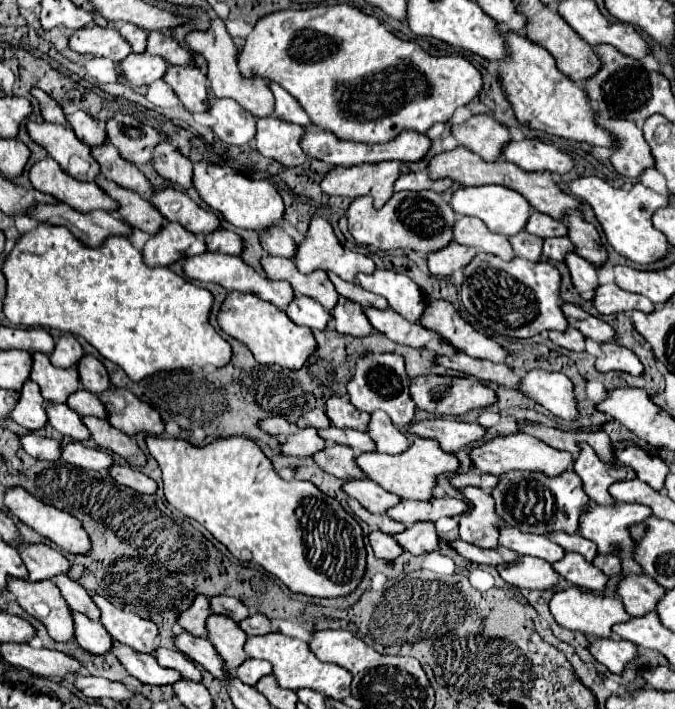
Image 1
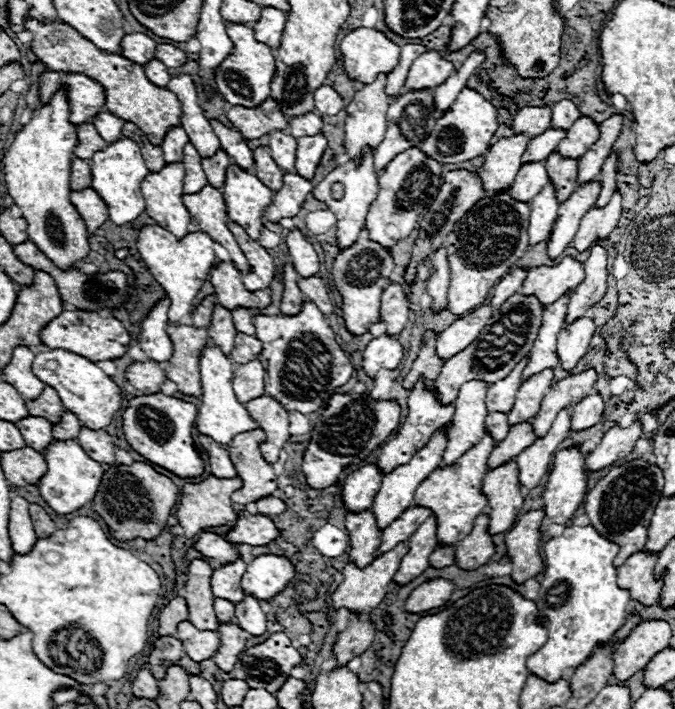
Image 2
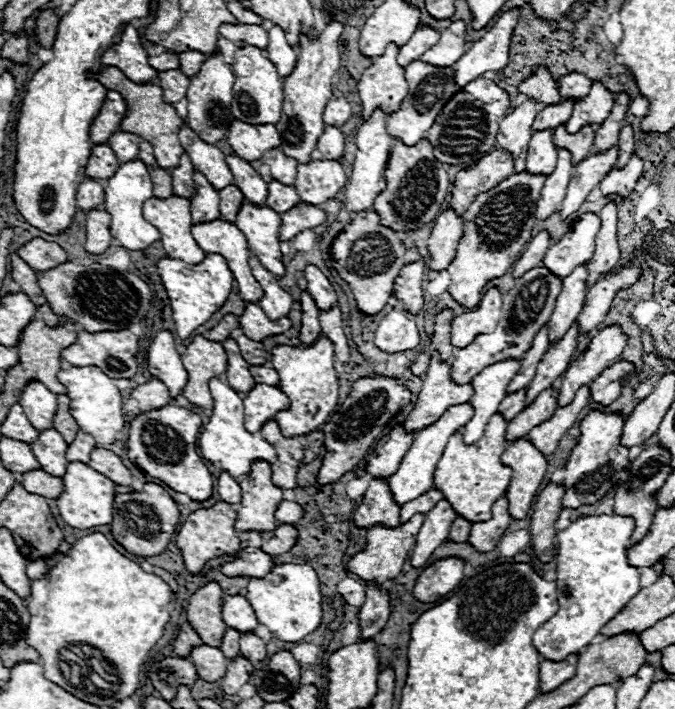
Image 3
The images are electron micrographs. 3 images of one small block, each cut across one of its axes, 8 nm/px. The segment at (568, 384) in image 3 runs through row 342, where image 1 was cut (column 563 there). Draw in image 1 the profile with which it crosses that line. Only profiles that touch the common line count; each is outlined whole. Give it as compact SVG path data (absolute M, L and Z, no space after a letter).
M570 586L566 590L554 592L554 596L550 600L550 612L560 626L564 626L568 630L578 630L578 632L582 632L590 638L610 638L614 624L630 620L630 614L626 614L620 598L594 594L594 592L588 592L588 590L584 592L578 586Z

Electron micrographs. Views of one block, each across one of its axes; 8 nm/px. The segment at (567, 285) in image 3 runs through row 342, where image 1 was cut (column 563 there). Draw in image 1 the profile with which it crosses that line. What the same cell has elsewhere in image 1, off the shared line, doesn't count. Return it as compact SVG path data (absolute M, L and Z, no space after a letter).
M502 524L498 528L498 532L500 532L498 544L514 550L516 554L536 556L536 558L542 558L542 560L546 560L550 564L564 556L562 546L550 542L546 536L528 534L528 532L522 532L522 530L514 528L514 526L508 526L508 524Z

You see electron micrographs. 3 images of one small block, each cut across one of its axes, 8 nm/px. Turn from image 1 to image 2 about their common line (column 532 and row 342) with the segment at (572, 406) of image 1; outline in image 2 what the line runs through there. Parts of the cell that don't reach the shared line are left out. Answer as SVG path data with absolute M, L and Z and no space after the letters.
M382 334L374 340L370 340L370 344L366 346L362 358L364 358L362 360L364 372L368 376L376 376L376 372L380 368L388 368L388 370L398 368L402 358L404 358L404 348L394 336Z

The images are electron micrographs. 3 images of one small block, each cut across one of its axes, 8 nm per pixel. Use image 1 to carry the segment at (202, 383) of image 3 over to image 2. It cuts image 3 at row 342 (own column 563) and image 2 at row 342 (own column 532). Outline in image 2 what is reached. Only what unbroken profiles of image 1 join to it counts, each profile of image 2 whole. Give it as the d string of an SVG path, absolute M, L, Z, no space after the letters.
M170 324L168 336L174 344L174 354L168 364L162 368L166 370L166 378L176 382L180 392L186 396L202 396L200 384L200 354L208 344L208 330L206 328L192 328L192 326L174 326Z

